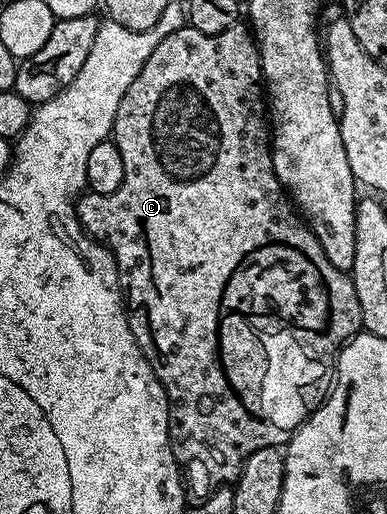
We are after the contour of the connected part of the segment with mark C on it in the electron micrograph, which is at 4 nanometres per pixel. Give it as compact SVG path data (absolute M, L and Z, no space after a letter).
M237 23L214 35L185 27L163 37L142 67L138 79L126 87L126 95L122 95L122 103L118 103L118 115L112 124L110 137L118 151L122 151L122 183L113 193L85 192L75 202L76 218L89 237L112 251L116 269L120 272L120 284L126 294L132 334L170 402L168 434L172 450L177 461L186 466L187 488L199 495L207 495L214 489L235 482L244 467L244 460L251 453L276 445L284 433L288 435L300 428L310 412L310 405L304 402L304 392L315 383L316 373L322 372L324 365L331 366L344 344L361 332L358 295L351 276L326 259L322 243L318 243L312 228L294 208L274 171L270 121L266 116L266 93L262 88L260 72L260 46L247 24Z

